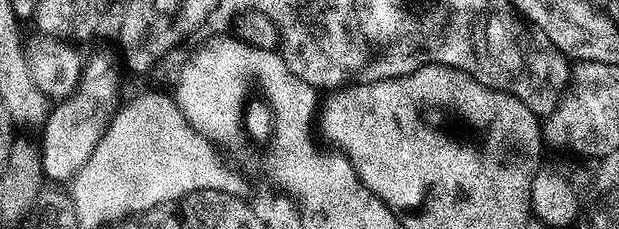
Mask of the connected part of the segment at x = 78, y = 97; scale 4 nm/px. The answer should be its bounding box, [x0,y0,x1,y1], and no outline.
[39,58,117,183]

